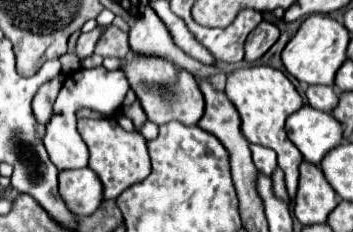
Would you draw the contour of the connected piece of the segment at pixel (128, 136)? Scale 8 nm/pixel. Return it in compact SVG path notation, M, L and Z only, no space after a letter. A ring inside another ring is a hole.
M114 118L100 120L78 120L78 132L90 150L90 168L98 174L104 186L104 200L118 198L126 188L144 180L150 174L150 158L146 150L146 140L140 132L126 132L118 126Z

